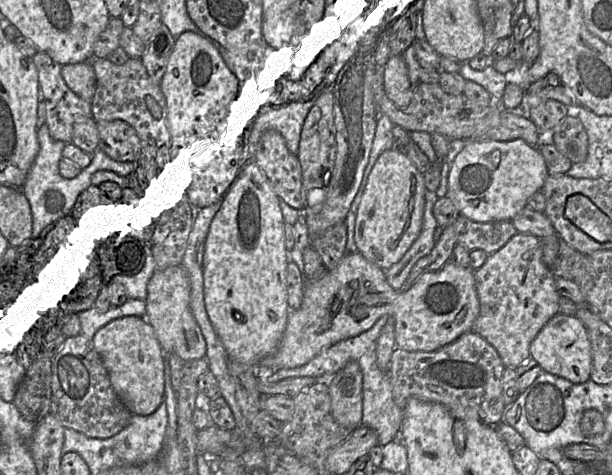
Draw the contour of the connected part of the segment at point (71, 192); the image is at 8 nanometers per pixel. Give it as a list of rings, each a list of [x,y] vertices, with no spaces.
[[[46,124],[38,131],[39,152],[21,188],[32,211],[33,233],[32,241],[43,244],[47,234],[56,227],[80,227],[81,213],[86,204],[97,196],[97,187],[102,182],[114,182],[126,193],[134,194],[142,190],[141,178],[138,176],[123,175],[117,172],[110,164],[108,157],[102,150],[97,150],[90,165],[80,174],[70,180],[64,179],[59,172],[59,163],[65,147],[63,142],[55,142],[48,131]]]

